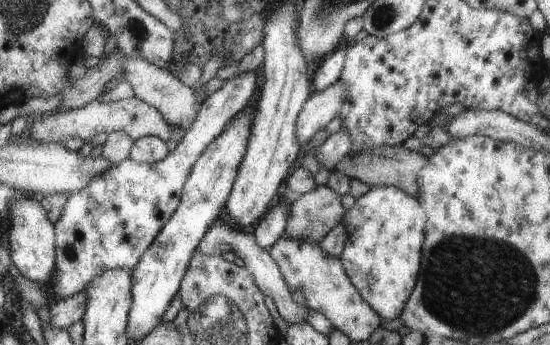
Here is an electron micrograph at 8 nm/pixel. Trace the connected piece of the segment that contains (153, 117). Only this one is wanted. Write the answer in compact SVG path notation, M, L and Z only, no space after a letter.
M135 96L132 98L109 102L109 103L99 102L99 100L93 100L92 102L89 102L87 105L84 105L82 108L79 108L77 110L72 109L72 110L63 110L62 112L49 112L48 114L44 114L43 116L41 116L39 120L35 121L32 124L32 126L28 129L28 131L25 131L24 129L23 132L30 132L30 135L33 138L35 138L36 140L40 140L41 142L65 142L65 141L71 141L71 139L83 139L83 140L90 141L92 137L95 137L95 135L99 135L99 133L101 132L107 133L107 135L109 135L111 132L116 132L117 130L129 134L134 139L134 141L136 139L139 139L140 137L145 137L145 136L157 136L165 141L171 139L170 123L166 121L166 119L163 117L163 114L156 107L153 107L153 105L151 105L150 103L147 103L146 101L143 101L142 99L139 99Z

